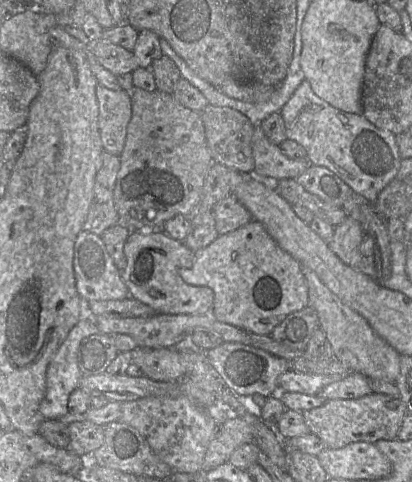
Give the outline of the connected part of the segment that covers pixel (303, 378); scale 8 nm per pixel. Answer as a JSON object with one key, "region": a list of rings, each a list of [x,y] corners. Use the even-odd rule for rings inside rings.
{"region":[[[289,369],[278,377],[279,391],[318,395],[327,385],[339,381],[344,375],[313,374]]]}

